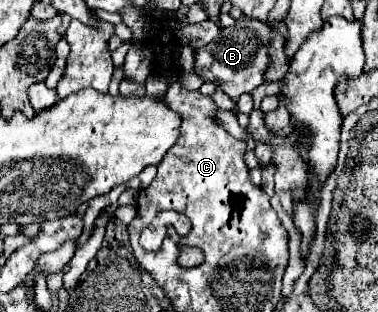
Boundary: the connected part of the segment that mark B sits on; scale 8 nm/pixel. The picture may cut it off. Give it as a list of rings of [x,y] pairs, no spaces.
[[[257,19],[237,21],[233,27],[221,29],[217,41],[197,51],[195,73],[201,75],[205,81],[219,83],[219,89],[223,89],[229,97],[237,101],[241,93],[251,93],[253,89],[265,83],[265,73],[271,63],[269,47],[271,47],[271,27],[267,23]]]

